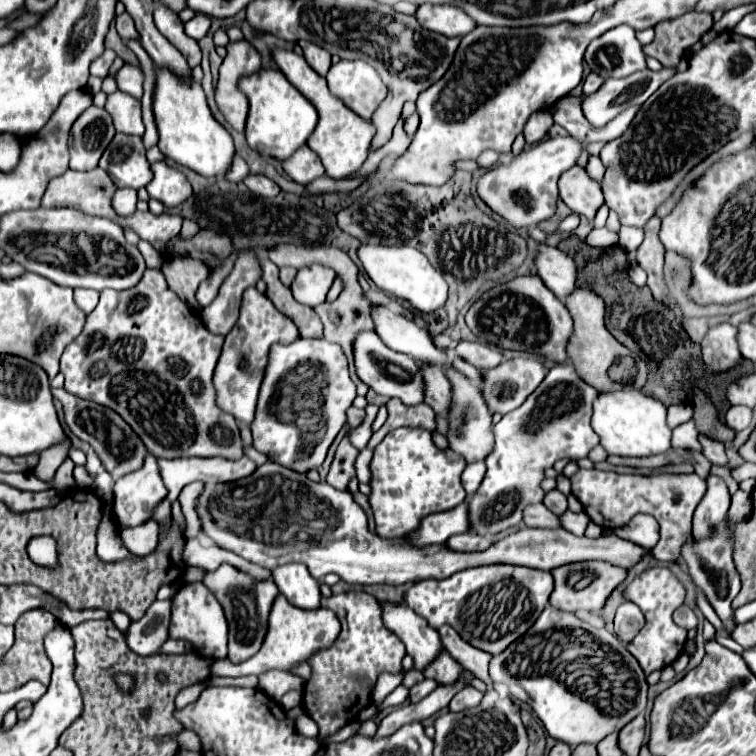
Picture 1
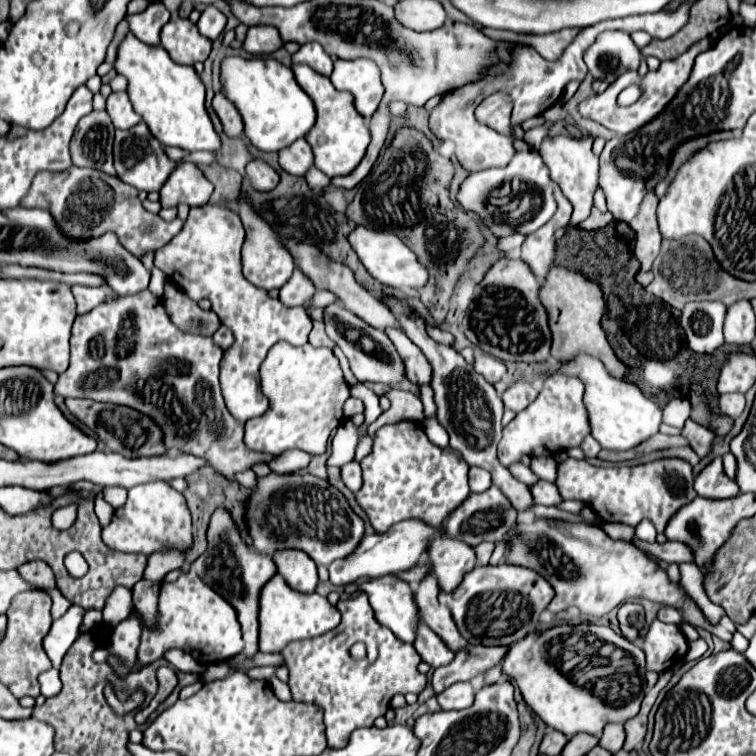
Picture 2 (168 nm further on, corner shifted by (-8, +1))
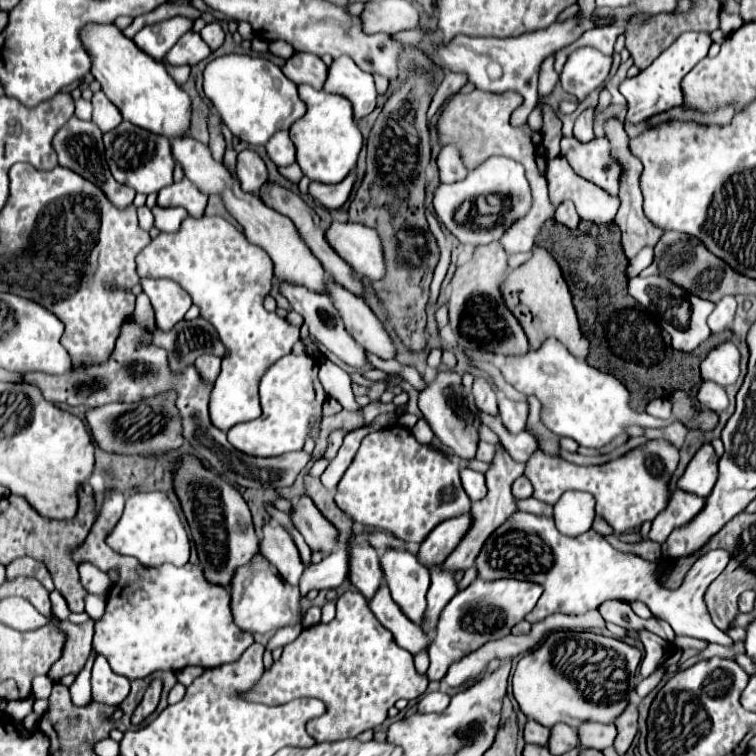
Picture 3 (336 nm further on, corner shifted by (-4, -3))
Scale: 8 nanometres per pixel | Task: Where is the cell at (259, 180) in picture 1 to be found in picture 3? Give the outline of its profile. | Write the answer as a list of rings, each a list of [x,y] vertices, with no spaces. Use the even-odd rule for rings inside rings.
[[[249,149],[237,155],[237,177],[239,177],[241,189],[247,193],[259,193],[259,189],[269,181],[263,159]]]

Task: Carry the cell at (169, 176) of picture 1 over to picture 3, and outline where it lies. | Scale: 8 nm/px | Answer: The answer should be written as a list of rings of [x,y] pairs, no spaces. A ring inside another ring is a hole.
[[[183,177],[179,183],[173,183],[159,191],[159,207],[185,207],[189,215],[201,217],[207,205],[207,195],[195,189],[195,185]]]

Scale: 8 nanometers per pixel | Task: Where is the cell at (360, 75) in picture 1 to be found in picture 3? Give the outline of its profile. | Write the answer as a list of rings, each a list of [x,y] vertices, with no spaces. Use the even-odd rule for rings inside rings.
[[[339,57],[333,61],[323,89],[349,99],[357,121],[375,109],[377,91],[373,75],[361,71],[351,57]]]

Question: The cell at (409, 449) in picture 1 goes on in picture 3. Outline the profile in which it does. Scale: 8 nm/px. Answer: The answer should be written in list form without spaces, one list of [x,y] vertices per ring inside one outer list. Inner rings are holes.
[[[393,425],[393,427],[365,435],[353,463],[349,465],[349,469],[345,471],[343,479],[337,485],[335,503],[353,521],[357,521],[365,527],[389,531],[395,537],[405,539],[409,543],[421,543],[435,525],[471,509],[471,501],[461,487],[459,469],[461,469],[459,457],[453,459],[431,445],[421,445],[421,443],[417,443],[417,439],[413,437],[413,433],[407,427]]]

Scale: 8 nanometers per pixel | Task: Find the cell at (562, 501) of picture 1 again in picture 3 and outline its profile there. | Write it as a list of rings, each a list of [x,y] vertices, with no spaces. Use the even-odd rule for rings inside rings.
[[[521,477],[513,485],[513,493],[515,493],[517,499],[529,499],[529,497],[533,497],[533,485],[531,485],[531,481],[527,477]]]

